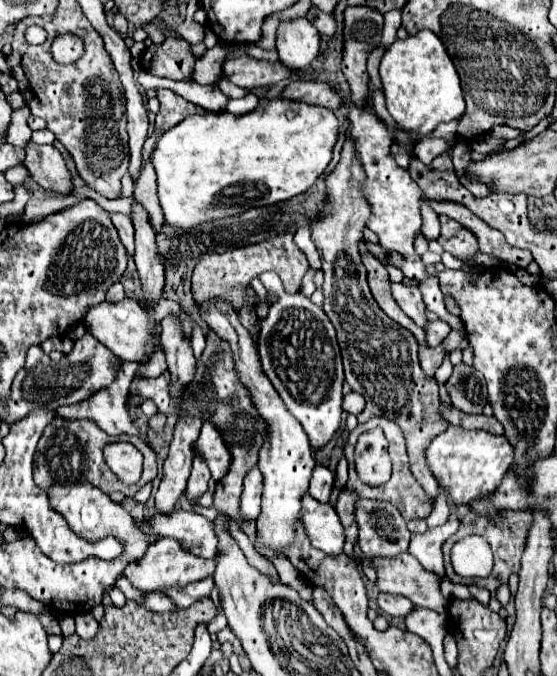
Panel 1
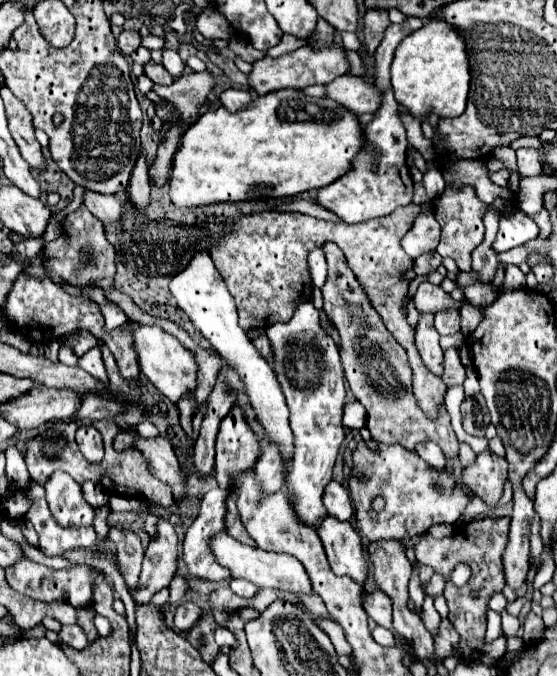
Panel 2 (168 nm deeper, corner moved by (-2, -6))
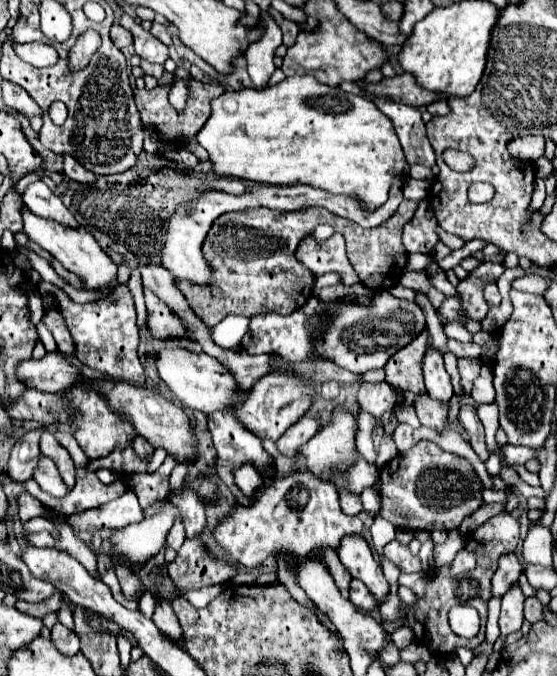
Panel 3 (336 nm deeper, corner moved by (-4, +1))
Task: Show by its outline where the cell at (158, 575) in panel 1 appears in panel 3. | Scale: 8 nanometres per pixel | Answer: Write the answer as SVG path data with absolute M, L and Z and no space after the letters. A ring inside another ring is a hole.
M292 473L270 485L256 505L234 507L232 515L216 527L214 537L234 563L244 569L254 569L268 555L276 555L278 551L294 555L308 555L308 551L316 547L330 547L336 551L342 537L350 533L362 535L362 521L342 513L338 489L328 481L310 477L310 473Z

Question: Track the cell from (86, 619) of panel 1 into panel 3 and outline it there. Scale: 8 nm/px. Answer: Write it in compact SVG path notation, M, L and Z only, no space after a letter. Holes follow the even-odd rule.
M56 623L52 629L52 645L64 655L74 655L80 651L78 637L70 629L66 629L62 623Z

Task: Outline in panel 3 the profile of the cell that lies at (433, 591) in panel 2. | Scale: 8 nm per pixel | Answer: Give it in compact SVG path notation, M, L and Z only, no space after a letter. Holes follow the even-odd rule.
M462 549L458 551L454 563L452 563L452 575L460 575L460 573L466 573L470 569L474 569L476 565L476 557L474 557L474 551L470 549Z

